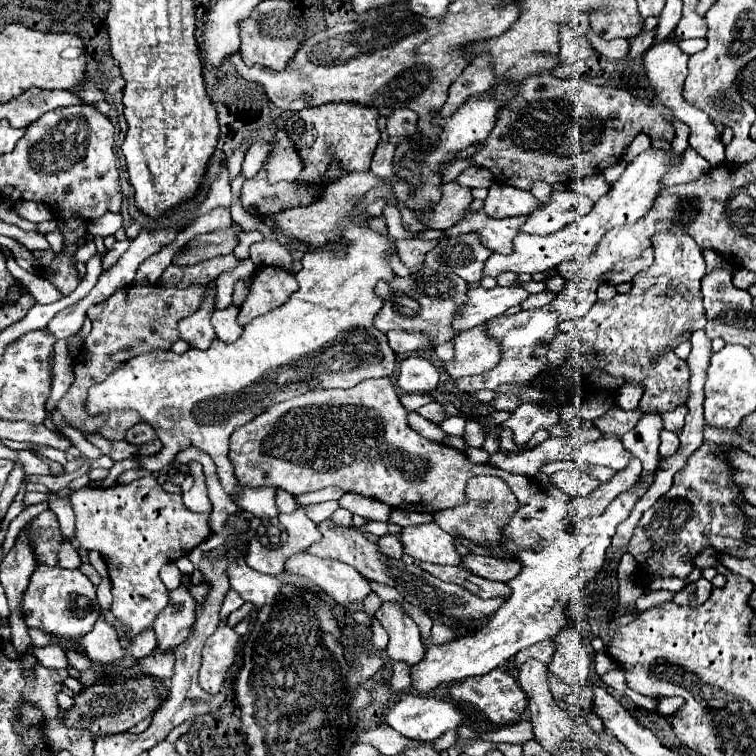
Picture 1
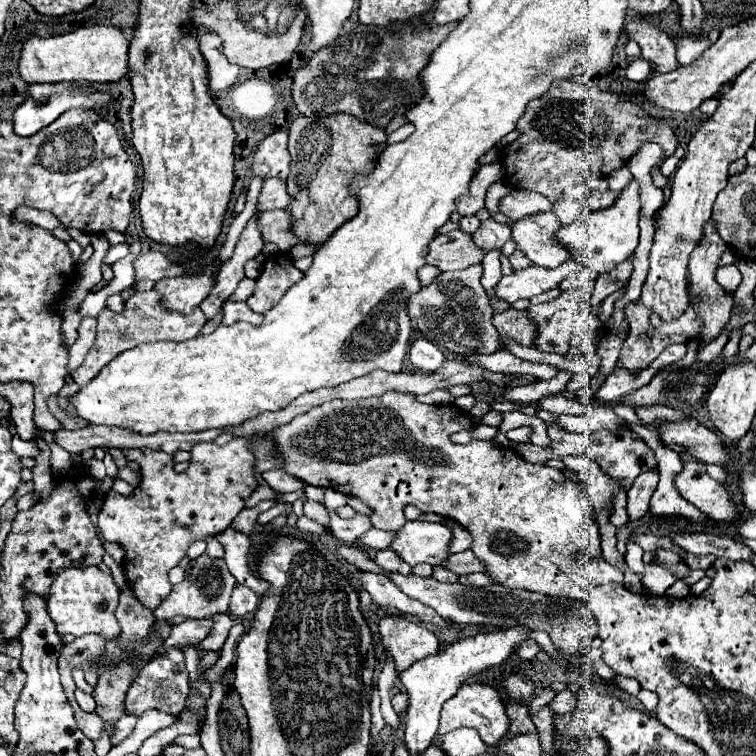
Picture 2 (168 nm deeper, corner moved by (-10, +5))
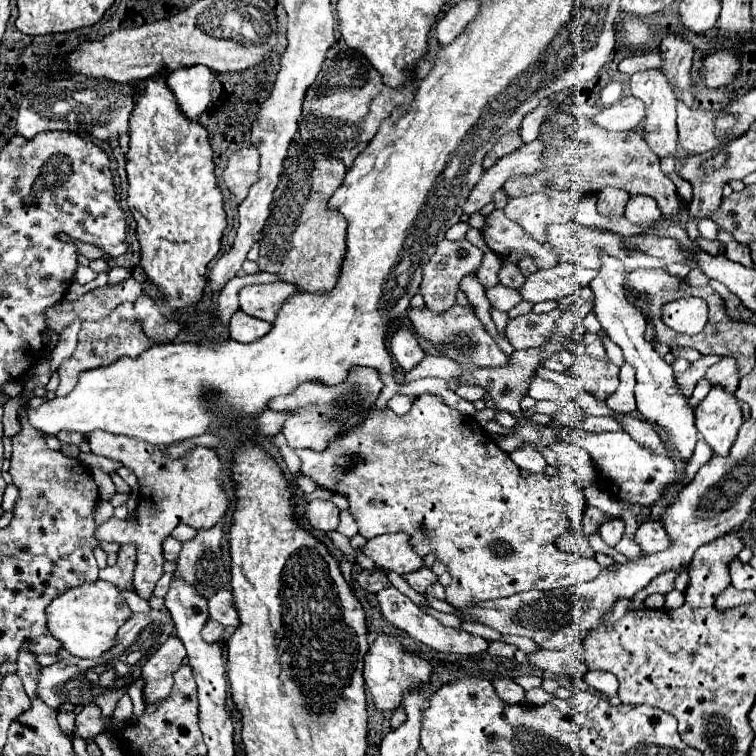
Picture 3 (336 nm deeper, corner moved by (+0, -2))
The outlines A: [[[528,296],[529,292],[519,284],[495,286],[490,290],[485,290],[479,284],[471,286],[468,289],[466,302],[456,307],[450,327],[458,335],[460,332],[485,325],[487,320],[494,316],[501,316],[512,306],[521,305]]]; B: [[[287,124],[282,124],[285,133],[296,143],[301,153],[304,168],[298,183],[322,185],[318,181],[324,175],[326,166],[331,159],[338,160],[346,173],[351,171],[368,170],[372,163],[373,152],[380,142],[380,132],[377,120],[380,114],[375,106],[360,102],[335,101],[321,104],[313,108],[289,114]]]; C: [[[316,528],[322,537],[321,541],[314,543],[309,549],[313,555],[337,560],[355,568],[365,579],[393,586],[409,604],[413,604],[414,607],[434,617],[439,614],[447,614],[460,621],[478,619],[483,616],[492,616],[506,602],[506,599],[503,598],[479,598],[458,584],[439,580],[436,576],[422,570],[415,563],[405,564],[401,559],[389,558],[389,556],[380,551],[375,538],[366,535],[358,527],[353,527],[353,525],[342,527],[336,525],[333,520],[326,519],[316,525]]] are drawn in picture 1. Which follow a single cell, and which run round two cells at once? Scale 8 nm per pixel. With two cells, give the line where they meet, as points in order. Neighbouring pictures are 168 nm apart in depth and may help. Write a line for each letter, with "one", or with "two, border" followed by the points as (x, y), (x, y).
A: one
B: one
C: one

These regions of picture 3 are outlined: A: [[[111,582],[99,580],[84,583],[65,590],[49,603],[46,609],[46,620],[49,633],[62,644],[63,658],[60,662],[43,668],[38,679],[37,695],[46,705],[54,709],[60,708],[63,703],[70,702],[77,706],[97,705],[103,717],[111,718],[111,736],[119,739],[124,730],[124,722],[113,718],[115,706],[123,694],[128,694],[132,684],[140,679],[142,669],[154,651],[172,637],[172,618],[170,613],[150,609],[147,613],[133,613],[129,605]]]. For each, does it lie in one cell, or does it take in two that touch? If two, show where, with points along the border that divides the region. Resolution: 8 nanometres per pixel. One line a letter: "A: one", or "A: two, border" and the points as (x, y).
A: two, border (132, 614), (116, 631), (114, 642), (97, 657), (86, 658), (66, 650), (63, 651)

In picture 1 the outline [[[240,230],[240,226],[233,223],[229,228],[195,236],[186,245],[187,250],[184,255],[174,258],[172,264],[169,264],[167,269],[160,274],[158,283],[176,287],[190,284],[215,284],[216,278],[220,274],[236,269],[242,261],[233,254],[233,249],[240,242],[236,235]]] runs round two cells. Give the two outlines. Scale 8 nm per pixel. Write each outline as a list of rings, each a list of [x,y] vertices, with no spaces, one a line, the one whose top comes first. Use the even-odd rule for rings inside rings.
[[[233,223],[229,228],[195,236],[186,245],[187,250],[184,255],[174,258],[172,263],[194,265],[214,256],[233,253],[233,249],[240,242],[236,235],[240,230],[240,226]]]
[[[230,253],[214,256],[194,265],[172,263],[160,274],[158,283],[176,287],[208,283],[213,285],[220,274],[236,269],[241,261],[235,254]]]

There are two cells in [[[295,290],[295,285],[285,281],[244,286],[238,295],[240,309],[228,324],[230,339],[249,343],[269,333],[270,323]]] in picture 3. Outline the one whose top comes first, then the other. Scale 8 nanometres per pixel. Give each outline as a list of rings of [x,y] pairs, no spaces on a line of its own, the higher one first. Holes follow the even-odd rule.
[[[285,281],[244,286],[238,295],[240,309],[253,318],[272,323],[283,302],[295,290],[295,285]]]
[[[239,309],[234,312],[228,324],[229,336],[237,342],[249,343],[269,333],[270,322],[253,318]]]

